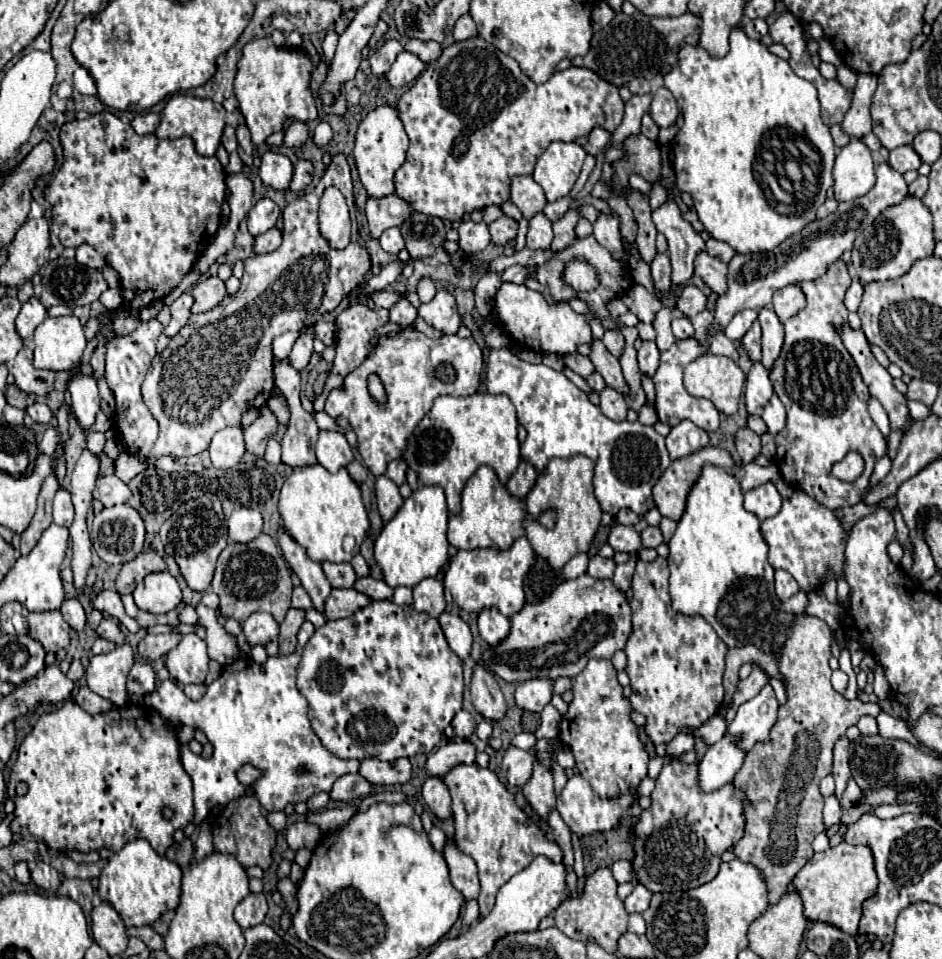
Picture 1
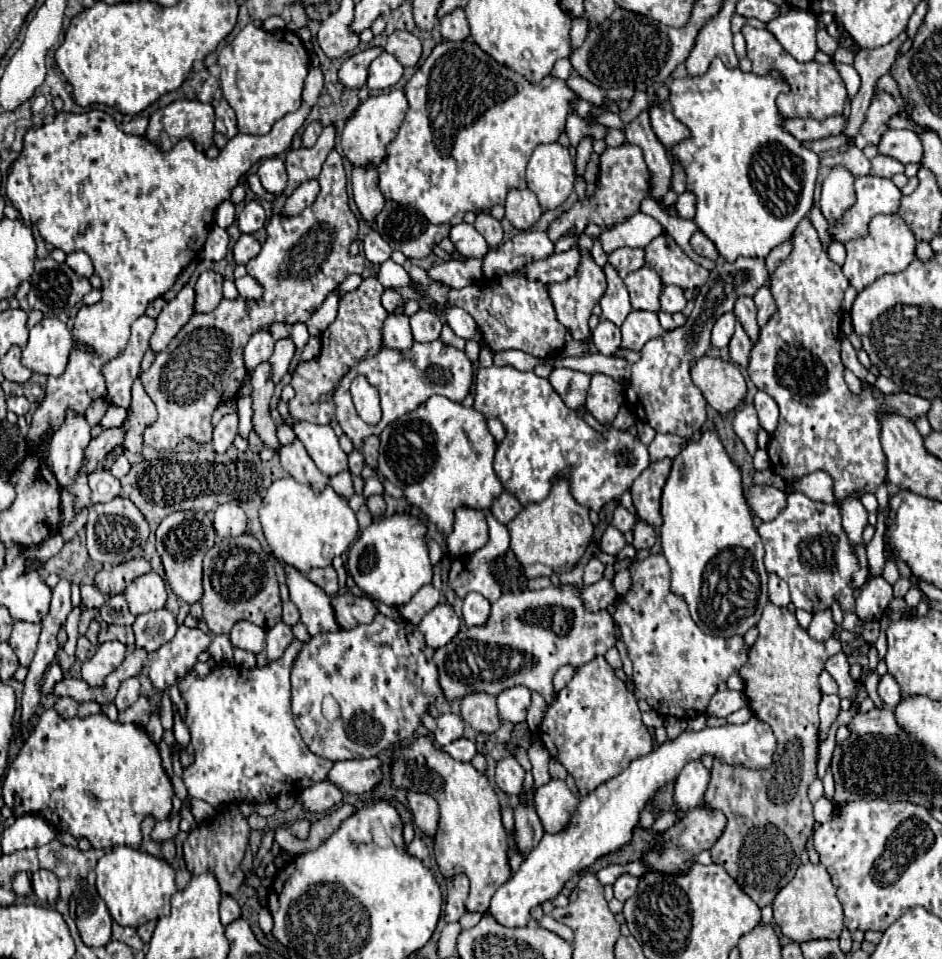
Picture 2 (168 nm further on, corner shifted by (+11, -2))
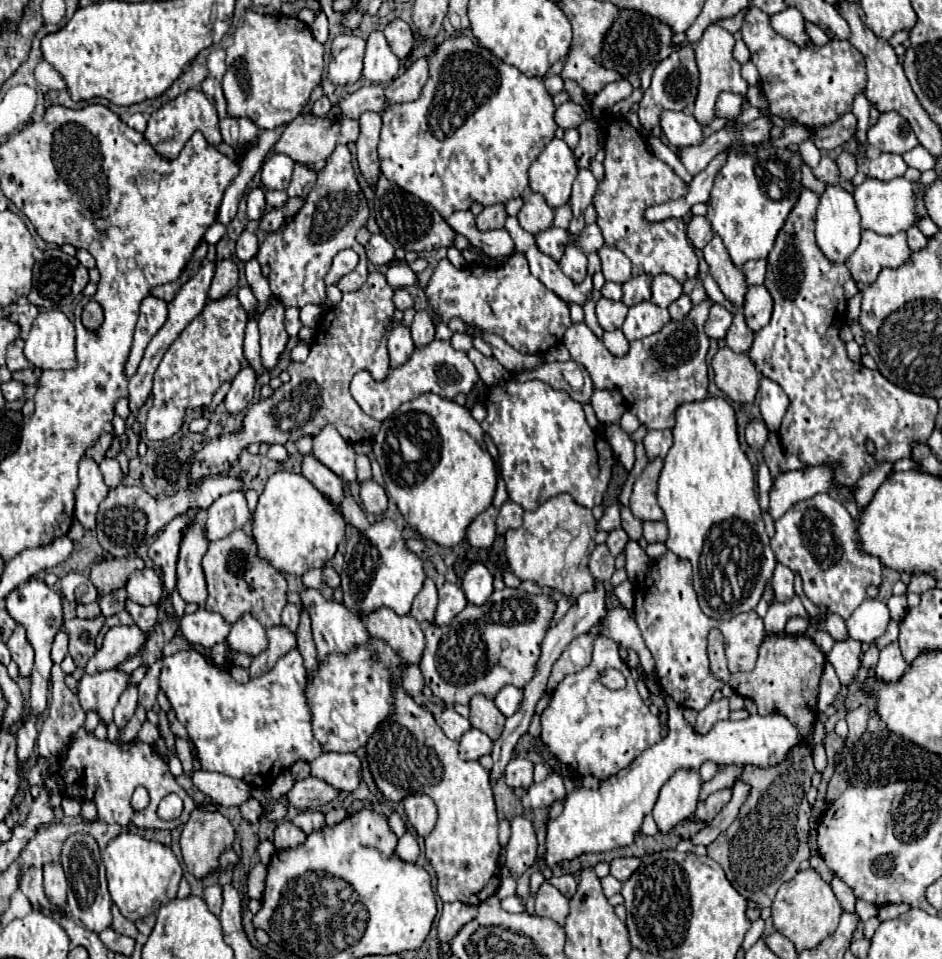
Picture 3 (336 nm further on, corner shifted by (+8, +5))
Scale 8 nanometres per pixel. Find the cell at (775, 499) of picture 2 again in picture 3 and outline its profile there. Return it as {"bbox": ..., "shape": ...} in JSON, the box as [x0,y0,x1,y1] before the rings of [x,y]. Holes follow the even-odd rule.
{"bbox":[770,465,860,523],"shape":[[[824,465],[806,467],[802,471],[780,473],[774,479],[774,485],[772,485],[772,491],[770,491],[770,515],[776,521],[794,503],[798,503],[802,499],[810,499],[816,493],[828,493],[834,499],[838,499],[840,503],[844,503],[844,507],[848,507],[850,515],[860,523],[860,511],[856,509],[852,489],[838,485],[832,479],[832,469],[824,467]]]}

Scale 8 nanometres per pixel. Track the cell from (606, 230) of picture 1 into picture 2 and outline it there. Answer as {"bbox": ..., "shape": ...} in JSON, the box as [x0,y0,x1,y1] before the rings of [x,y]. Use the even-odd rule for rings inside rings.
{"bbox":[601,264,631,326],"shape":[[[609,264],[605,266],[605,276],[607,276],[607,290],[601,296],[601,310],[603,310],[603,318],[611,320],[613,324],[621,326],[623,320],[627,318],[627,314],[631,312],[631,304],[629,304],[629,294],[627,288],[623,284],[623,280],[619,278],[617,270],[613,270]]]}

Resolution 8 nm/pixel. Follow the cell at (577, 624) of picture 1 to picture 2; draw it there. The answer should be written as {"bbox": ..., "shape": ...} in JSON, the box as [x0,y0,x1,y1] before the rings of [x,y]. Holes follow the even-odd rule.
{"bbox":[433,584,615,702],"shape":[[[563,584],[563,588],[549,586],[535,592],[503,594],[497,602],[491,604],[489,622],[485,622],[485,626],[469,626],[469,628],[463,626],[455,634],[453,642],[433,652],[433,662],[439,670],[441,692],[447,702],[461,700],[463,696],[473,692],[487,692],[491,696],[497,696],[511,686],[525,686],[531,692],[543,694],[545,700],[551,702],[555,698],[555,692],[551,688],[551,678],[559,670],[559,666],[573,664],[579,668],[591,662],[595,656],[605,654],[613,646],[615,646],[613,618],[605,610],[595,614],[585,610],[579,590]]]}

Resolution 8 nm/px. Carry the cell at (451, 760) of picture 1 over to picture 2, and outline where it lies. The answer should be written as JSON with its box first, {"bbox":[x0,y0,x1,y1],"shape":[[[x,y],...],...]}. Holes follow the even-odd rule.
{"bbox":[443,738,477,762],"shape":[[[459,738],[459,740],[451,742],[449,746],[445,746],[443,750],[449,752],[449,754],[451,754],[455,760],[459,760],[459,762],[471,762],[471,760],[475,758],[475,754],[477,754],[475,742],[467,740],[467,738]]]}

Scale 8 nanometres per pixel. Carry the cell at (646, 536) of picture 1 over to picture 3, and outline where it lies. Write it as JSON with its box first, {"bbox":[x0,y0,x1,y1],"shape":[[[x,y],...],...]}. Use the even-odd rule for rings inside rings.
{"bbox":[644,521,668,543],"shape":[[[644,521],[644,539],[648,543],[658,543],[668,537],[668,527],[664,521]]]}

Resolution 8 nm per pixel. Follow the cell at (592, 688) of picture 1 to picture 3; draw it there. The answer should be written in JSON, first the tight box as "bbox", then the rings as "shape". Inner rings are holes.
{"bbox":[540,637,660,779],"shape":[[[598,637],[594,641],[592,665],[584,667],[578,673],[566,675],[564,681],[552,693],[550,705],[540,715],[542,721],[542,741],[548,749],[564,763],[578,771],[578,775],[592,775],[596,779],[608,779],[616,771],[628,767],[640,751],[658,743],[660,737],[660,721],[650,713],[644,699],[638,695],[634,679],[630,675],[628,665],[620,659],[618,643],[608,637]],[[614,667],[622,671],[626,677],[626,687],[620,691],[606,689],[598,673],[602,669]]]}

